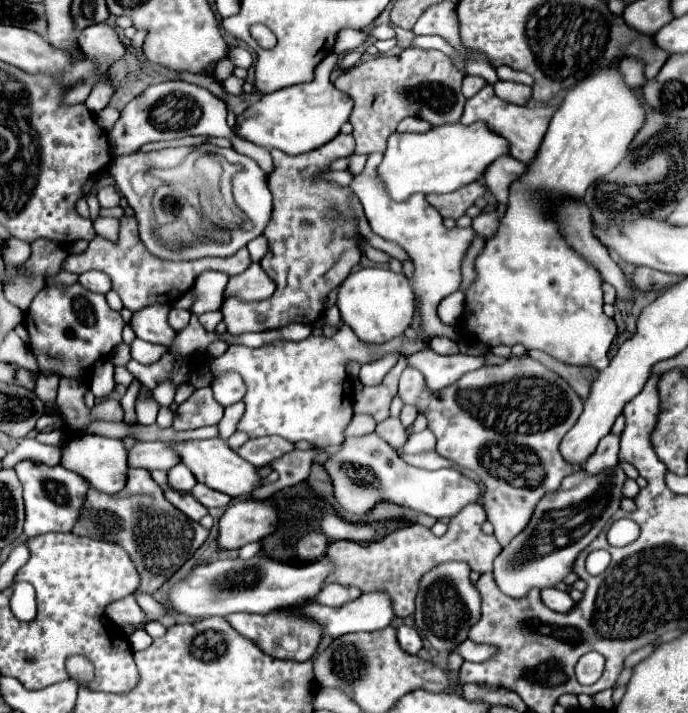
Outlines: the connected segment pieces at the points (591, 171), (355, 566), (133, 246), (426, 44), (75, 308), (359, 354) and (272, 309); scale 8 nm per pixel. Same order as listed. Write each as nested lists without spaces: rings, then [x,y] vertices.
[[[617,66],[601,68],[569,90],[561,108],[551,118],[537,158],[511,186],[509,206],[495,238],[485,242],[485,248],[475,260],[477,280],[465,294],[465,314],[461,322],[465,332],[487,346],[523,344],[527,350],[543,350],[563,364],[595,366],[597,370],[607,368],[610,363],[607,352],[617,334],[617,326],[613,318],[603,312],[603,280],[589,262],[585,264],[585,260],[565,244],[557,224],[553,224],[549,212],[545,210],[549,210],[551,196],[583,198],[585,190],[597,178],[609,174],[627,156],[629,144],[641,130],[643,122],[645,108],[641,96],[625,84]]]
[[[477,502],[465,506],[457,516],[453,516],[447,534],[441,538],[437,538],[429,528],[421,524],[411,524],[405,528],[397,528],[383,540],[371,544],[357,544],[351,540],[333,542],[329,544],[327,558],[335,562],[337,570],[327,578],[327,582],[357,586],[361,592],[383,590],[391,596],[393,610],[399,618],[411,616],[415,612],[415,596],[419,580],[425,572],[433,570],[437,564],[443,564],[447,560],[461,560],[467,562],[469,568],[479,574],[493,570],[493,560],[501,552],[501,546],[493,536],[485,536],[481,532],[481,524],[485,520],[487,520],[485,508]]]
[[[123,216],[119,242],[109,242],[101,236],[95,236],[89,242],[89,248],[85,252],[67,256],[61,270],[73,272],[73,274],[83,274],[87,270],[105,272],[113,282],[113,290],[117,290],[117,294],[121,296],[123,306],[129,308],[131,312],[135,312],[135,310],[145,308],[155,302],[171,304],[183,292],[189,292],[193,288],[195,278],[205,270],[219,270],[219,272],[225,272],[227,276],[235,276],[235,274],[245,272],[249,268],[249,264],[251,264],[251,258],[249,258],[247,248],[241,248],[239,252],[235,252],[233,256],[227,256],[227,258],[199,258],[199,260],[181,260],[181,262],[161,260],[159,256],[153,256],[145,248],[145,244],[141,244],[141,238],[137,236],[137,218]]]
[[[417,36],[413,42],[411,42],[411,48],[423,48],[423,50],[441,50],[443,54],[449,54],[449,58],[455,62],[455,66],[459,70],[463,70],[463,62],[457,60],[453,48],[439,36]]]
[[[73,284],[45,286],[25,312],[23,326],[31,336],[31,348],[39,360],[41,372],[85,380],[89,368],[97,360],[109,358],[109,354],[123,342],[121,330],[125,322],[119,312],[109,308],[103,294],[93,294],[81,284]]]
[[[343,324],[335,338],[309,336],[303,342],[277,342],[261,348],[233,344],[223,356],[211,362],[211,372],[213,376],[221,372],[237,372],[243,376],[247,386],[243,402],[247,408],[237,430],[249,434],[249,438],[275,434],[289,442],[307,440],[319,448],[329,448],[343,442],[343,430],[353,418],[353,386],[345,364],[349,360],[373,362],[387,354],[411,356],[425,348],[429,346],[413,344],[413,340],[405,340],[405,336],[397,336],[381,346],[369,346]]]
[[[337,134],[331,142],[317,150],[289,156],[273,150],[275,170],[267,176],[273,194],[273,214],[265,228],[269,252],[261,260],[261,268],[275,282],[275,292],[267,300],[243,302],[241,298],[225,298],[221,312],[231,336],[245,332],[265,332],[293,322],[313,324],[323,316],[327,294],[341,285],[345,276],[361,260],[359,228],[355,212],[349,206],[351,188],[325,182],[321,174],[329,172],[329,164],[337,158],[351,156],[355,140],[351,134]]]

